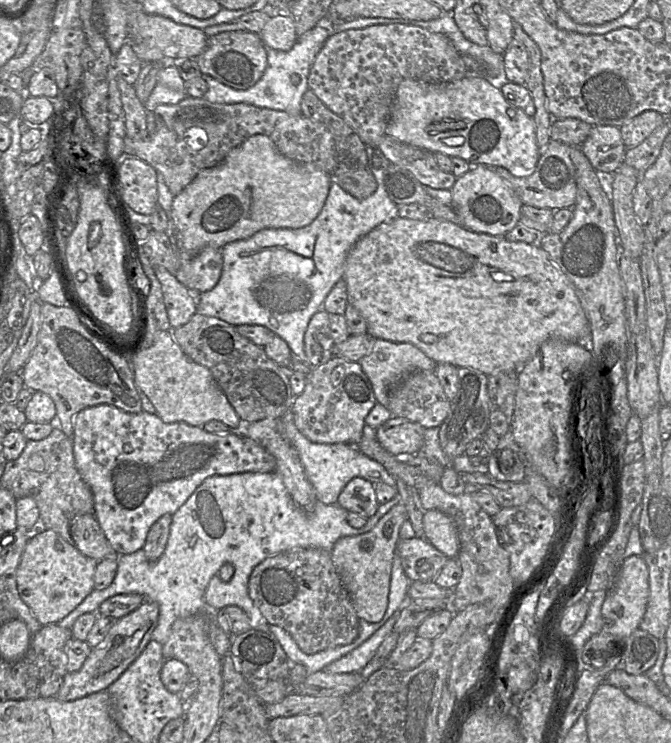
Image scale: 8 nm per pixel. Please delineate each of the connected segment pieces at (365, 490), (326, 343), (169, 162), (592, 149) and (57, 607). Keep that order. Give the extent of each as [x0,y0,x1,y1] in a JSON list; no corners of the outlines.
[[337,478,380,519],[304,308,335,367],[124,96,337,195],[580,125,626,176],[17,527,97,626]]

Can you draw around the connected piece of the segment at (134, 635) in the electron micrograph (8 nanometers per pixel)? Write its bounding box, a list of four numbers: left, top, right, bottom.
[54,601,159,701]

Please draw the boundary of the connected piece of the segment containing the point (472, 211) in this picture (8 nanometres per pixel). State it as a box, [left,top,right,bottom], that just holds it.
[451,166,523,236]

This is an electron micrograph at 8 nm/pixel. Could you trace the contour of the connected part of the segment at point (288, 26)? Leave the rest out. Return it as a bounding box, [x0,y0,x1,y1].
[259,13,297,51]

